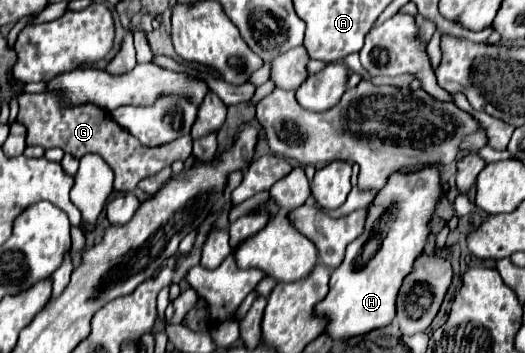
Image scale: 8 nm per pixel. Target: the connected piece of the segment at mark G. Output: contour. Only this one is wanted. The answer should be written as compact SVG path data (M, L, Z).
M50 93L20 95L20 113L18 113L16 121L24 123L28 129L26 145L40 145L44 149L60 147L64 153L70 153L76 159L80 159L86 153L100 155L112 167L114 191L120 191L120 193L128 193L128 191L136 189L136 185L144 177L158 173L162 167L168 167L178 159L186 161L192 153L192 137L190 135L178 137L176 141L160 145L160 147L146 147L146 145L140 145L140 141L134 139L132 135L128 135L124 129L120 129L104 109L100 109L96 105L68 109L68 107L60 105L58 99Z

